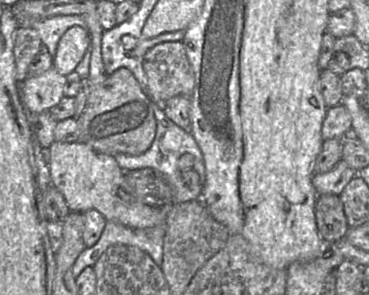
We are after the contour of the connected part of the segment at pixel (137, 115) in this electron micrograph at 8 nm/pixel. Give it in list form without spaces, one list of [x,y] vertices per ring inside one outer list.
[[[119,68],[99,84],[90,85],[87,102],[78,121],[81,143],[106,155],[140,155],[151,146],[155,137],[152,102],[127,68]]]

